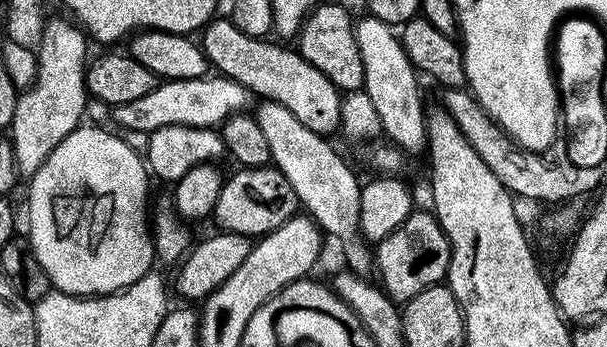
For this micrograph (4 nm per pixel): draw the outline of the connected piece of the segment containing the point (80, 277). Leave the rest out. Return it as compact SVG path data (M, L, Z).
M80 125L76 127L53 153L41 165L41 169L36 175L30 176L31 192L27 195L27 227L31 230L29 242L37 261L45 269L45 273L51 279L52 288L56 291L64 291L67 295L81 295L84 297L94 297L97 295L113 295L117 291L123 291L129 285L133 285L141 277L145 277L147 272L152 270L156 262L155 245L152 232L149 230L149 211L147 215L147 179L149 180L149 171L145 166L144 160L126 143L123 139L118 139L115 135L110 135L107 131L102 131L99 127L87 127Z

